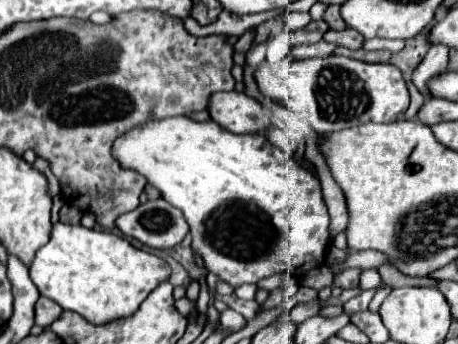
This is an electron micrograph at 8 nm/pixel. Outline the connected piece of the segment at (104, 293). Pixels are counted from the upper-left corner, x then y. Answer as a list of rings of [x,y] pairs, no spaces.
[[[62,222],[54,224],[50,232],[50,240],[36,252],[30,264],[30,278],[42,296],[58,302],[64,310],[78,312],[80,316],[84,316],[88,322],[94,324],[106,324],[110,320],[130,316],[132,312],[138,310],[138,306],[160,282],[168,280],[168,276],[170,276],[170,266],[162,258],[134,248],[122,236],[116,236],[112,232],[102,232],[96,228],[90,230],[84,226],[62,224]]]

